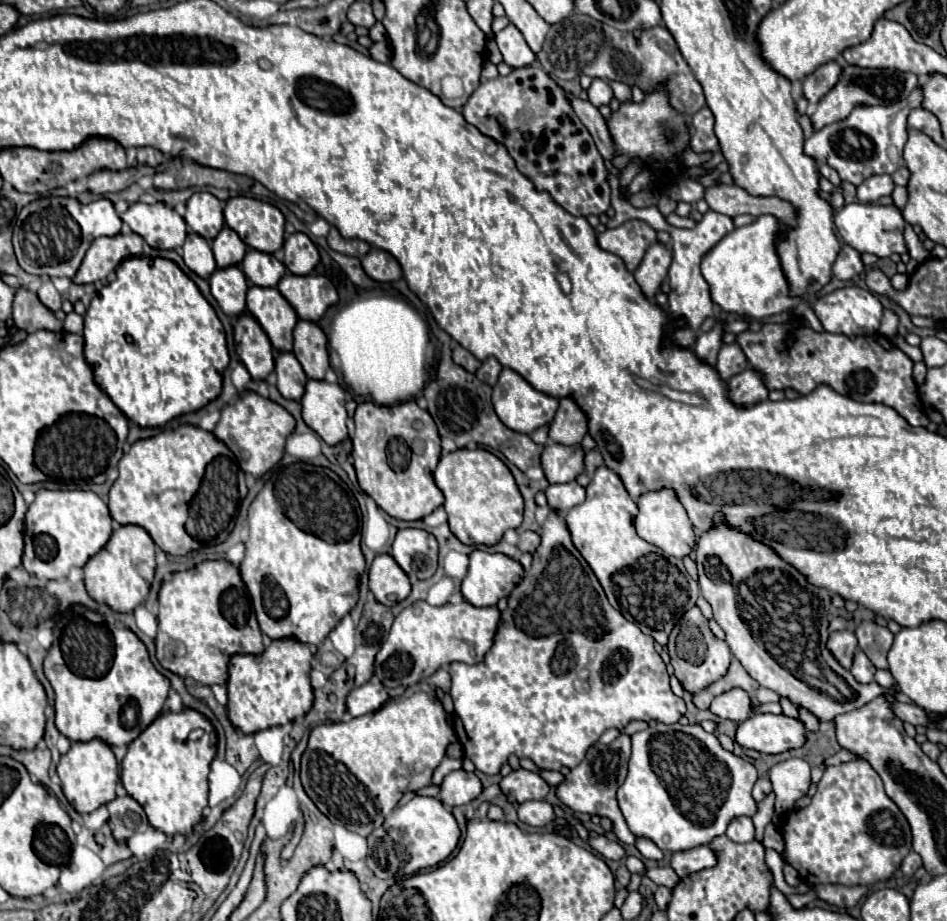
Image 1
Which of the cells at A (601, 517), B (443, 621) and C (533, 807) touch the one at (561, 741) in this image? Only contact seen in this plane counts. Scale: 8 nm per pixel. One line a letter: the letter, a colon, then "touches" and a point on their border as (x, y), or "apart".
A: touches (602, 586)
B: touches (486, 651)
C: apart

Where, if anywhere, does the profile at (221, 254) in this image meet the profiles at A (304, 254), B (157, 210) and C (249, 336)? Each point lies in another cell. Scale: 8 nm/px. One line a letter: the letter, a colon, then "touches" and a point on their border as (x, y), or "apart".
A: apart
B: apart
C: apart

